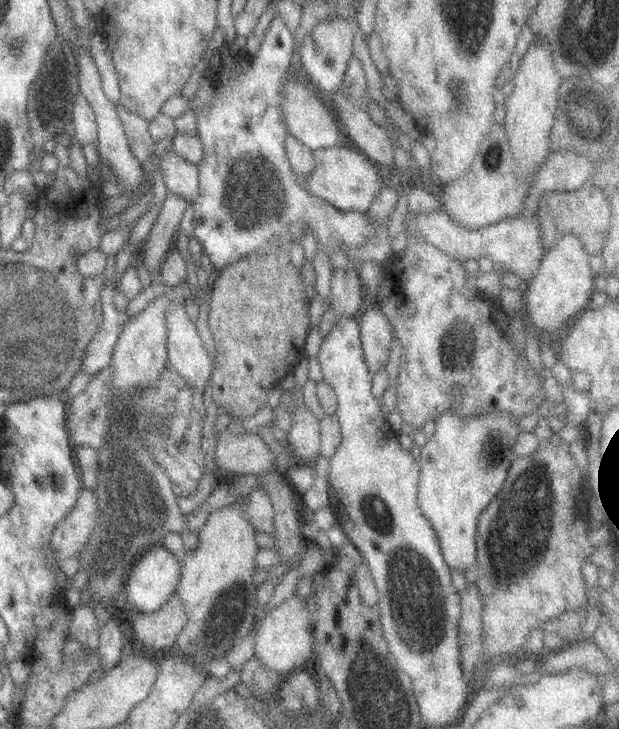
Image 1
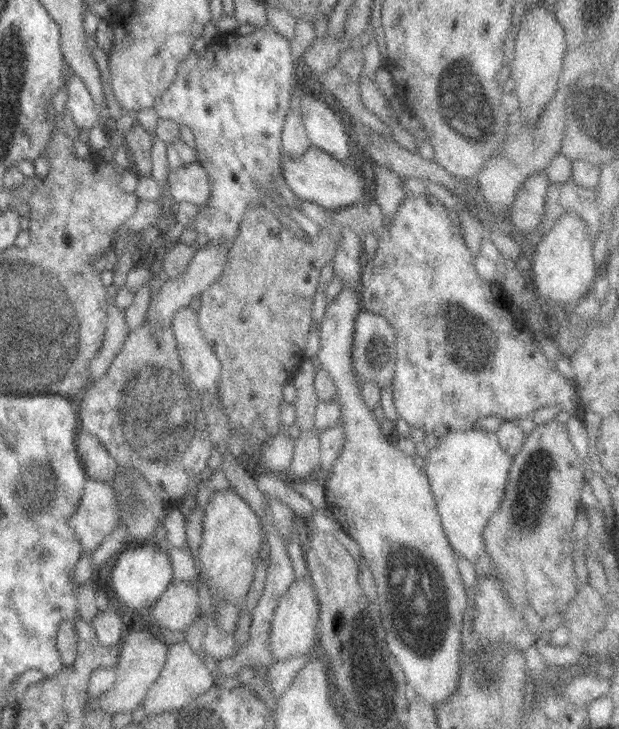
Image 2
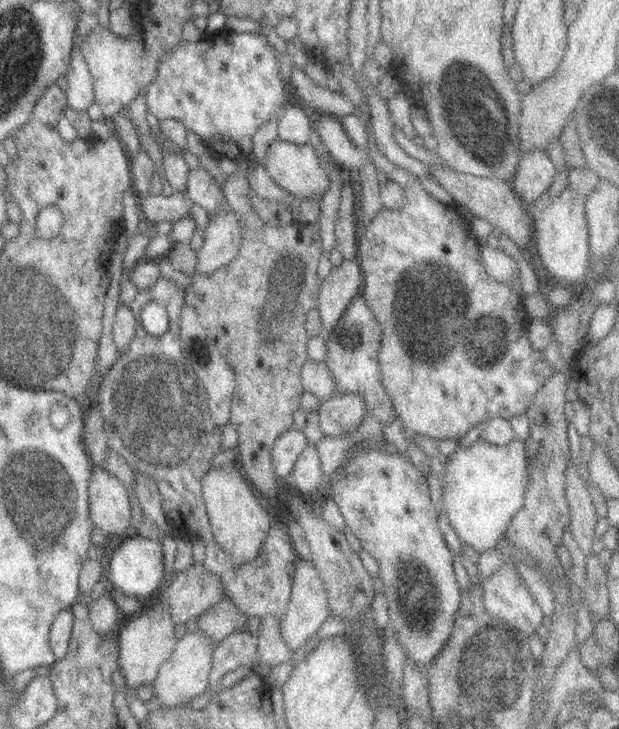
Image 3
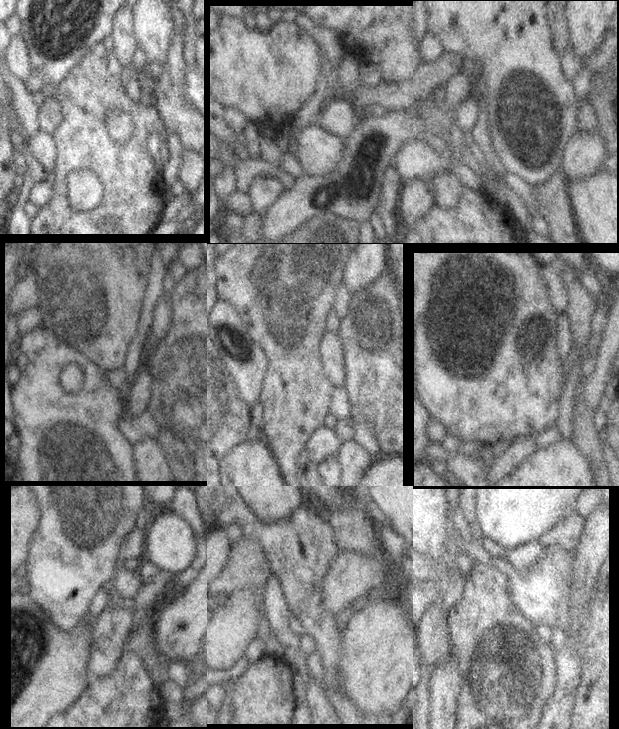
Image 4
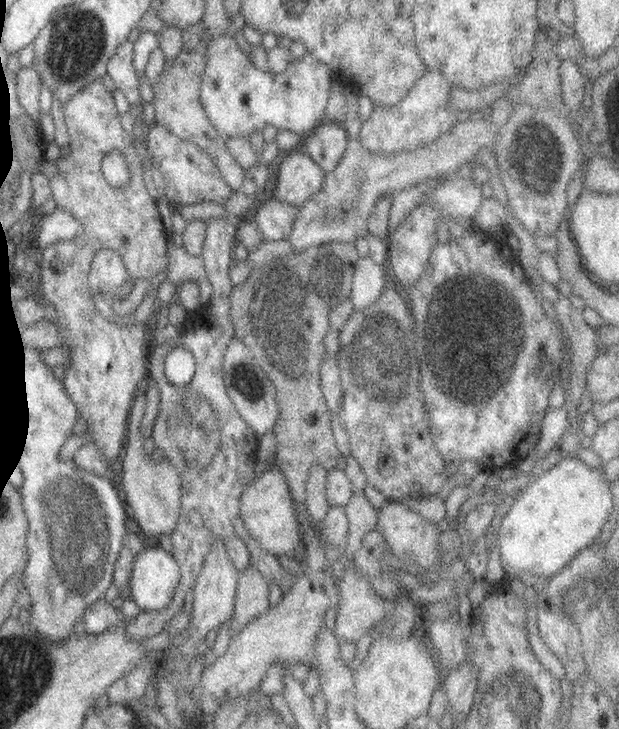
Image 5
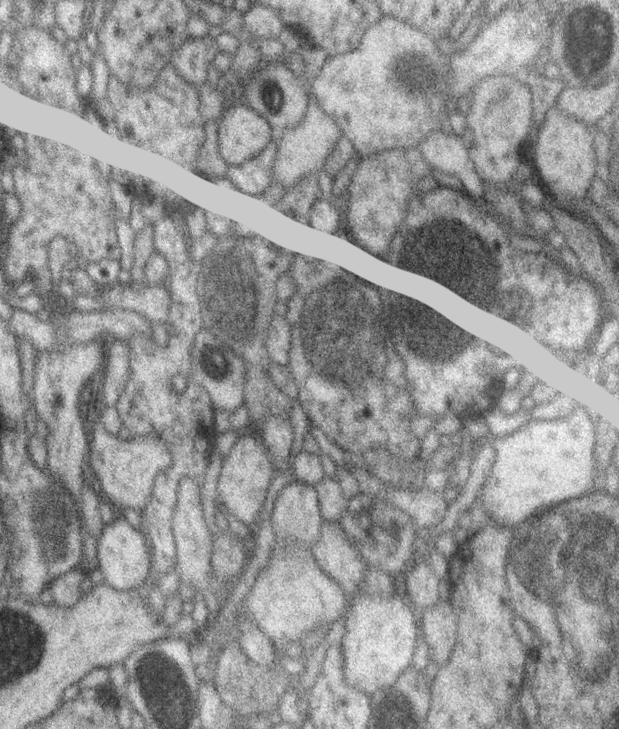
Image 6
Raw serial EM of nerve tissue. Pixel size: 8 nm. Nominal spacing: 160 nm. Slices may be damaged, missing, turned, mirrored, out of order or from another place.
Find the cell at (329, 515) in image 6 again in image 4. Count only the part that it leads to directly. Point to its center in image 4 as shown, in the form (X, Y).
(354, 461)

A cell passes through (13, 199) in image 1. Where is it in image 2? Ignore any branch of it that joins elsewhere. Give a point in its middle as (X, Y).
(4, 227)

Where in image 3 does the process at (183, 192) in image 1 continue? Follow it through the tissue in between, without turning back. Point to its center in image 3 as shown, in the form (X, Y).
(201, 190)

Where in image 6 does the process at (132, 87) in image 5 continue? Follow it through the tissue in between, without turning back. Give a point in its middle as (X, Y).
(68, 13)

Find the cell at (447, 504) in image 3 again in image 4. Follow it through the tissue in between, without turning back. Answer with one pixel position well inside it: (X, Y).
(527, 495)

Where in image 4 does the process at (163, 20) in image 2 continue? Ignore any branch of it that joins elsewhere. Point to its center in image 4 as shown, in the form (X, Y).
(152, 23)

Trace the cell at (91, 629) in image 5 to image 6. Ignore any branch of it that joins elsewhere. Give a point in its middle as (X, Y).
(66, 588)

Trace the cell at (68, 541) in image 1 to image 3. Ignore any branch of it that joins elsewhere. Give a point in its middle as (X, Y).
(109, 510)

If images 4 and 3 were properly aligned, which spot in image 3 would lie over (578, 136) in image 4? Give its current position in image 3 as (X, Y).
(534, 132)

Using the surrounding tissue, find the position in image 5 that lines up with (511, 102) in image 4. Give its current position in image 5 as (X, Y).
(513, 142)

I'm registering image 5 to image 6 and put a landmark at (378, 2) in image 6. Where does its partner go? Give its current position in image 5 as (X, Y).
(423, 49)

